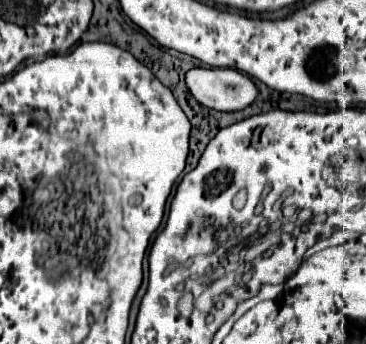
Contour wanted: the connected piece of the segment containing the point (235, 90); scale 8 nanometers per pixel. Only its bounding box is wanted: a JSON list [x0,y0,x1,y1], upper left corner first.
[186,68,258,112]

